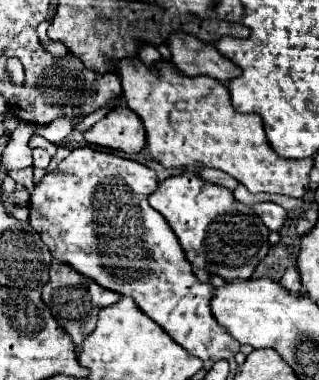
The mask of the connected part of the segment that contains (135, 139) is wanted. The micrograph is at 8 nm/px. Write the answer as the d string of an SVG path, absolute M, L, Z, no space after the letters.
M128 107L110 109L104 119L100 119L94 127L90 127L84 133L84 139L90 145L100 145L116 151L122 151L122 149L142 151L146 145L142 121Z

